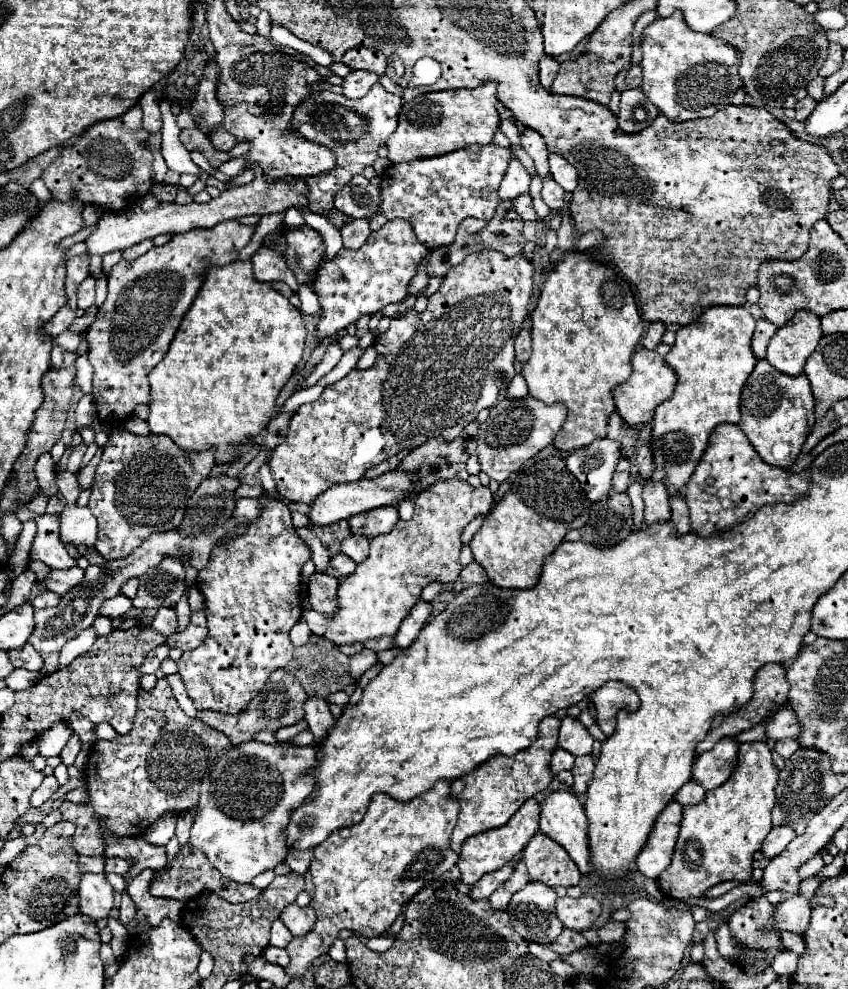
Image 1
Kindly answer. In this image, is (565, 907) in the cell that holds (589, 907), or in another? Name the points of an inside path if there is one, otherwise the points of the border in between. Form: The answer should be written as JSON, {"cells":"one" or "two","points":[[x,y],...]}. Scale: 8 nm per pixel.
{"cells":"one","points":[[571,913]]}

